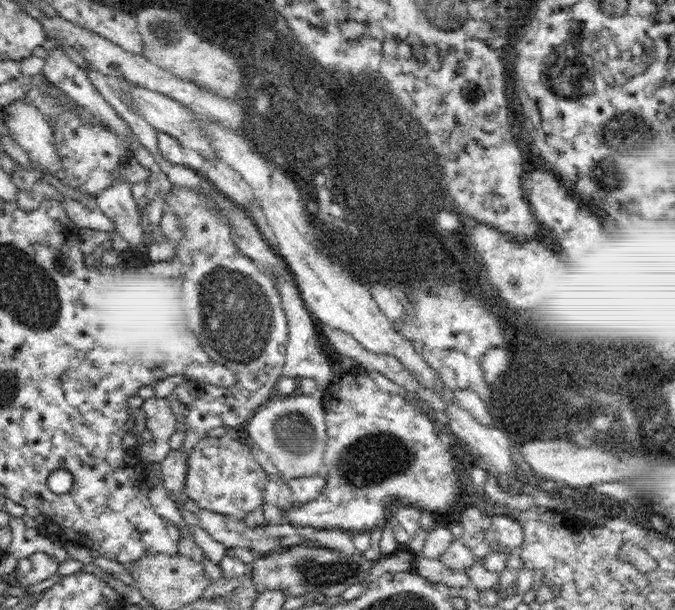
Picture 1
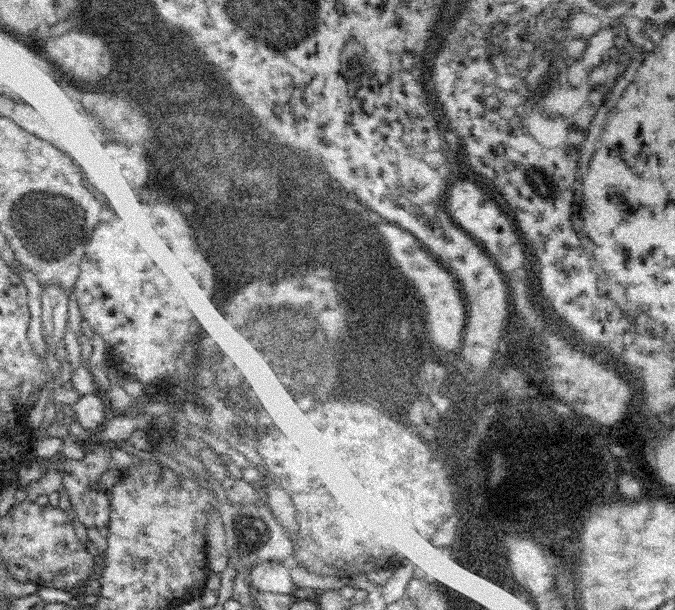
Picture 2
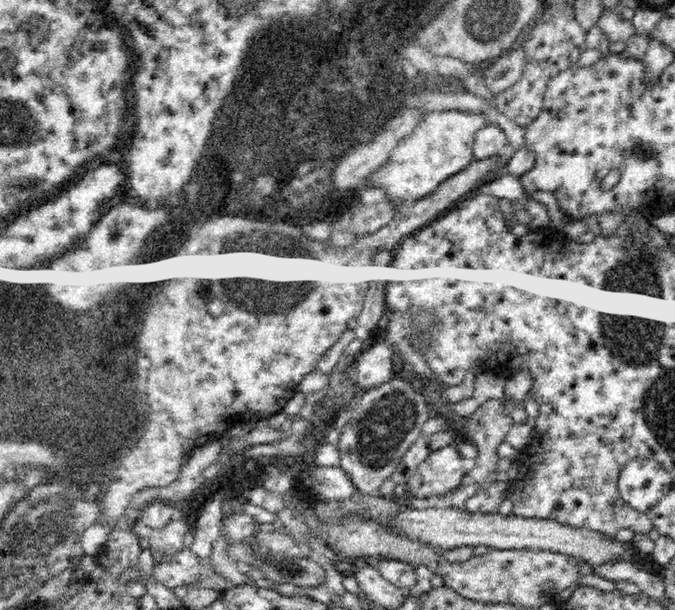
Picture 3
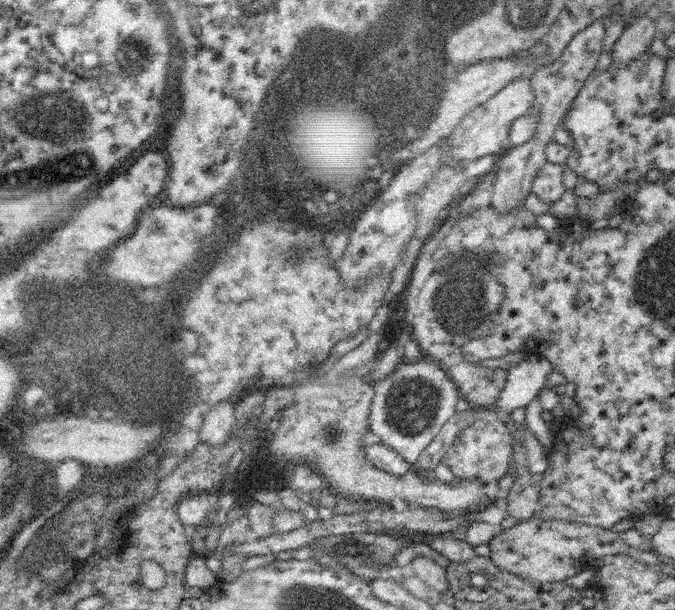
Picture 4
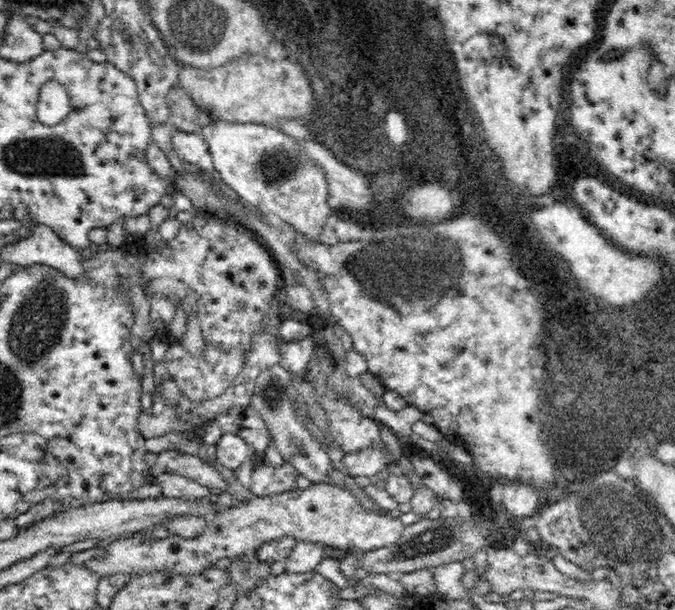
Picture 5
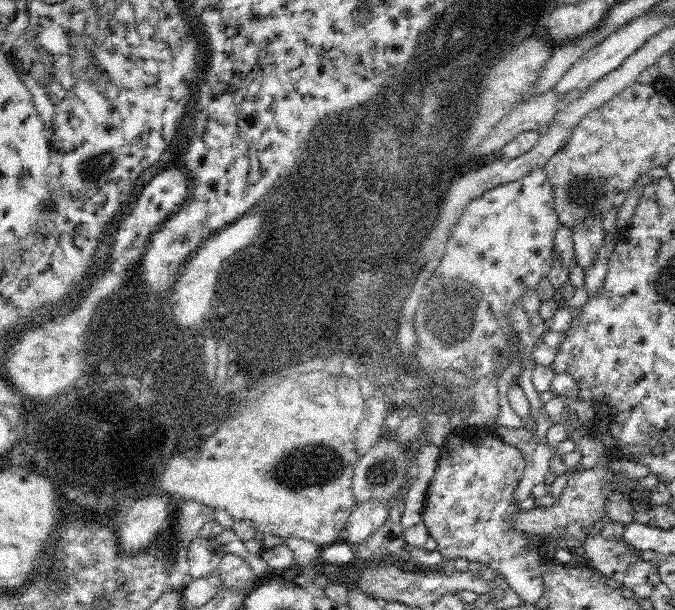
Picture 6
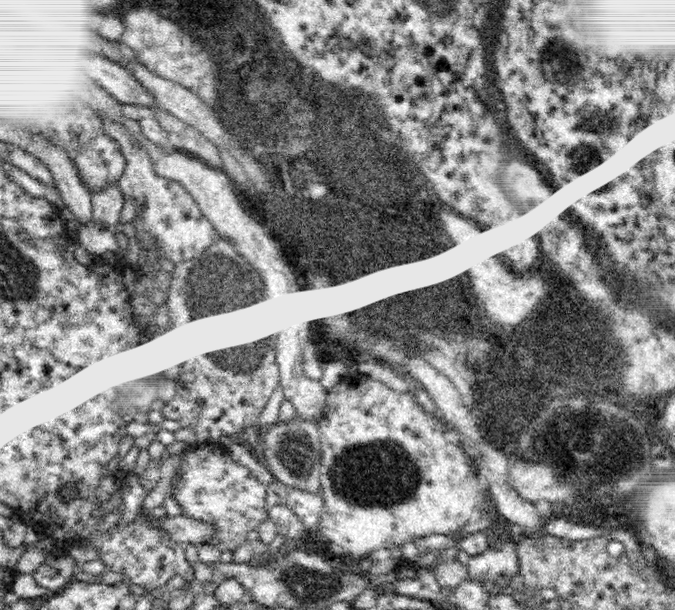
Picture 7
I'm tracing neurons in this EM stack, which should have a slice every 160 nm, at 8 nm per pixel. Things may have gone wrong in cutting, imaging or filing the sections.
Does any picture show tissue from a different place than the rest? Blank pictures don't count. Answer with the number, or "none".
none

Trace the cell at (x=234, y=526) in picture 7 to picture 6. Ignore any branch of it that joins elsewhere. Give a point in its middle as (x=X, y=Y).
(x=467, y=508)

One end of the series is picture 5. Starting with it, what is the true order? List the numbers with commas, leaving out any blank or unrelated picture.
5, 3, 4, 1, 7, 6, 2

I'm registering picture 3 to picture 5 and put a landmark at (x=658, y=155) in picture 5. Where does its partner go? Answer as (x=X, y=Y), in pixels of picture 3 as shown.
(x=18, y=143)

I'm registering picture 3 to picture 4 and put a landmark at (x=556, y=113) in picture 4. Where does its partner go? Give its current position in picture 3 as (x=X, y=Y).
(x=528, y=125)

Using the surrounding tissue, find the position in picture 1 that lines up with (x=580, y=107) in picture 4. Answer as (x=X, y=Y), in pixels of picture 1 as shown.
(x=123, y=129)

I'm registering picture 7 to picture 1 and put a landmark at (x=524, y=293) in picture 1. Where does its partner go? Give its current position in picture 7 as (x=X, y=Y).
(x=528, y=301)

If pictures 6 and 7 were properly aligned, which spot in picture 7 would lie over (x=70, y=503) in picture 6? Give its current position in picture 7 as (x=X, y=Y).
(x=611, y=519)

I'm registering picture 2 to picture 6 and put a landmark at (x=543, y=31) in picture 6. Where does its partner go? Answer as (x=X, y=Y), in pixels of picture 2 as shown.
(x=114, y=50)

